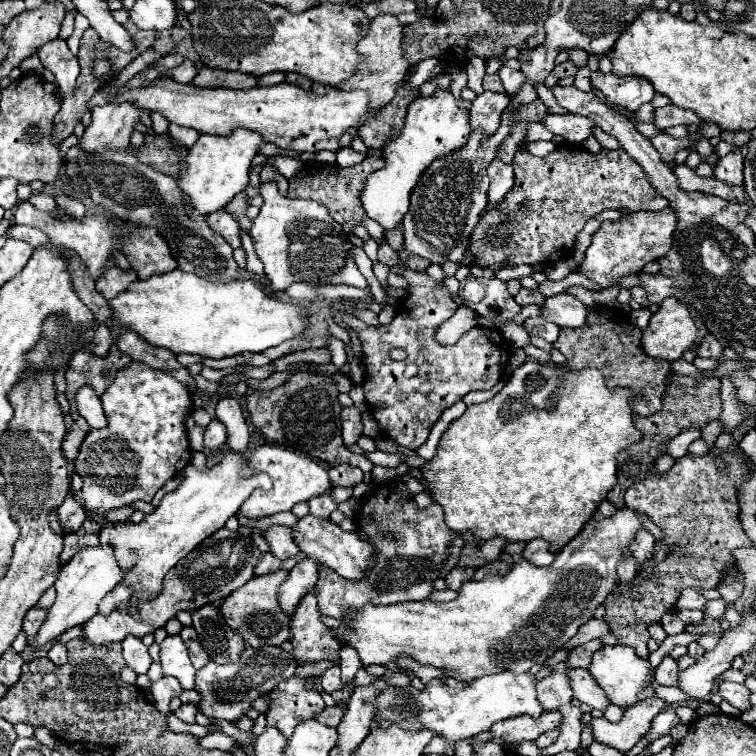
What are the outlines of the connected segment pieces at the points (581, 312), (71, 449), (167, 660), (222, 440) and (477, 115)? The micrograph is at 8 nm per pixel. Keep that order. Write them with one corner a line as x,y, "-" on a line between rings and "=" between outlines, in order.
556,294
556,296
550,296
542,310
540,310
540,316
560,328
580,328
584,326
584,320
586,320
586,314
588,314
588,308
574,296
570,294
=
78,418
78,420
72,424
72,428
68,430
62,448
64,448
64,456
66,456
70,462
74,462
74,460
78,458
80,444
84,442
84,438
86,438
88,432
90,432
90,426
86,424
84,418
=
166,636
166,640
160,644
160,662
164,668
164,676
174,676
182,684
182,688
192,688
196,670
190,664
188,648
184,648
184,642
180,636
=
212,420
204,432
204,448
208,450
216,450
220,448
222,444
226,444
228,440
228,432
224,428
224,424
220,424
220,420
=
482,92
472,102
472,108
468,110
468,122
470,130
478,130
482,134
492,136
500,126
500,116
508,106
508,94
496,94
496,92

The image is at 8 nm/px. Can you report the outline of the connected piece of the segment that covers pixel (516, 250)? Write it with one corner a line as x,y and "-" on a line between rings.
556,148
552,154
544,158
536,158
530,152
516,152
514,156
514,186
504,198
504,204
492,212
492,216
480,216
480,224
472,232
470,250
476,254
476,264
492,268
500,268
506,264
544,264
544,262
560,262
572,256
576,234
584,228
584,224
598,212
608,208
630,208
634,210
664,210
668,200
664,200
650,184
648,178
632,160
628,160
622,148
608,150
602,148
598,154
590,154
582,148

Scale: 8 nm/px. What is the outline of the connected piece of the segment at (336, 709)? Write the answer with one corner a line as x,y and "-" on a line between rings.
328,706
326,712
322,712
316,720
324,722
326,726
338,726
340,720
342,720
342,716
344,716
344,712
346,712
344,706

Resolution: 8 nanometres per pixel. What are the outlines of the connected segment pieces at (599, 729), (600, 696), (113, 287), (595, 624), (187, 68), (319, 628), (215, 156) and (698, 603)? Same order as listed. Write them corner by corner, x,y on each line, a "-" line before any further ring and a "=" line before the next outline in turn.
656,696
630,706
622,720
608,722
604,718
592,718
592,736
596,742
612,746
620,752
628,752
648,730
654,716
666,708
666,702
=
568,668
566,674
570,678
570,688
574,690
576,700
598,710
604,710
608,706
608,698
604,696
604,690
592,680
586,668
=
108,266
104,270
104,274
96,280
96,290
106,300
112,300
116,294
126,290
128,284
132,284
132,280
136,280
136,272
132,268
130,270
122,270
118,266
=
588,620
584,626
580,626
580,630
576,632
576,636
574,638
570,638
566,644
564,644
564,648
566,650
572,650
572,648
576,648
576,646
580,646
580,644
586,644
586,642
590,642
590,640
594,640
594,638
600,638
600,636
604,636
604,634
608,634
610,630
606,628
606,624
604,624
604,620
=
184,60
180,66
176,66
174,70
166,70
164,76
172,76
176,82
182,82
182,84
188,84
192,82
192,78
196,76
196,68
194,68
194,62
190,60
=
308,592
304,596
304,602
296,608
296,614
290,624
290,642
294,646
292,656
296,664
306,662
338,662
340,642
332,636
332,632
322,624
320,612
316,608
316,594
=
237,128
228,136
212,136
200,134
198,142
192,146
186,156
186,170
178,174
178,188
188,196
188,208
200,212
202,216
210,216
226,208
226,204
248,186
248,168
252,158
258,154
258,146
262,144
256,132
=
684,590
680,600
678,600
678,606
676,610
684,610
684,608
692,608
692,610
704,610
706,606
706,598
698,592
698,590

